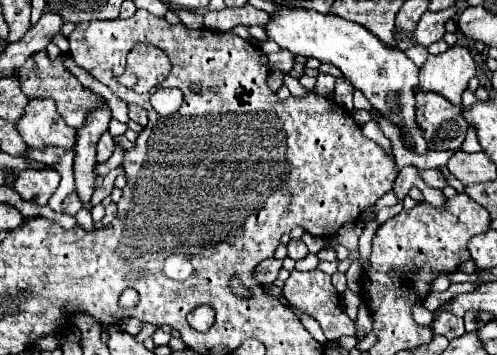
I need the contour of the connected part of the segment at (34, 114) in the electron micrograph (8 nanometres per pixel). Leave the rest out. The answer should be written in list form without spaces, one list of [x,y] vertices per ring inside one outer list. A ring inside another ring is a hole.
[[[33,99],[29,101],[25,115],[17,121],[19,135],[31,149],[61,147],[73,149],[77,131],[69,127],[57,113],[53,99]]]

